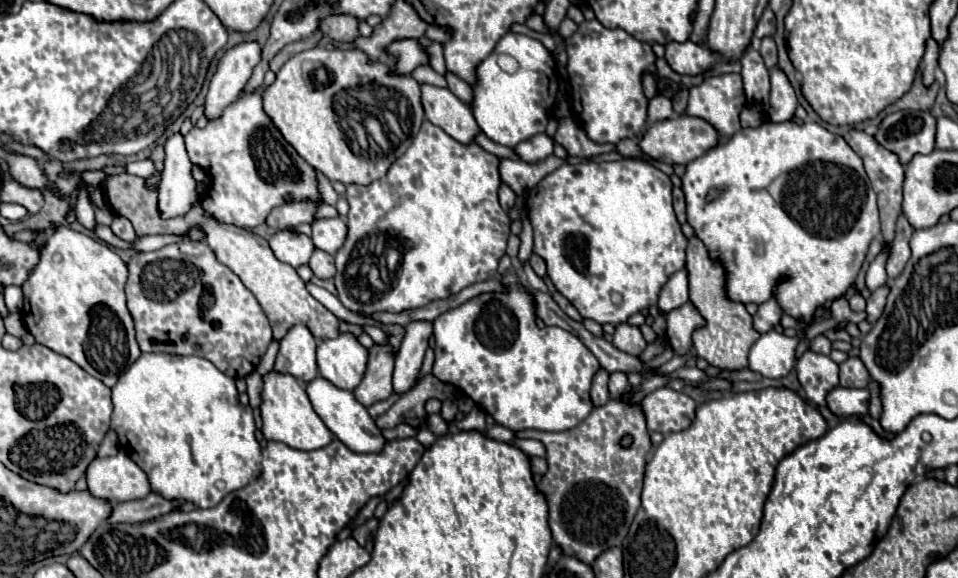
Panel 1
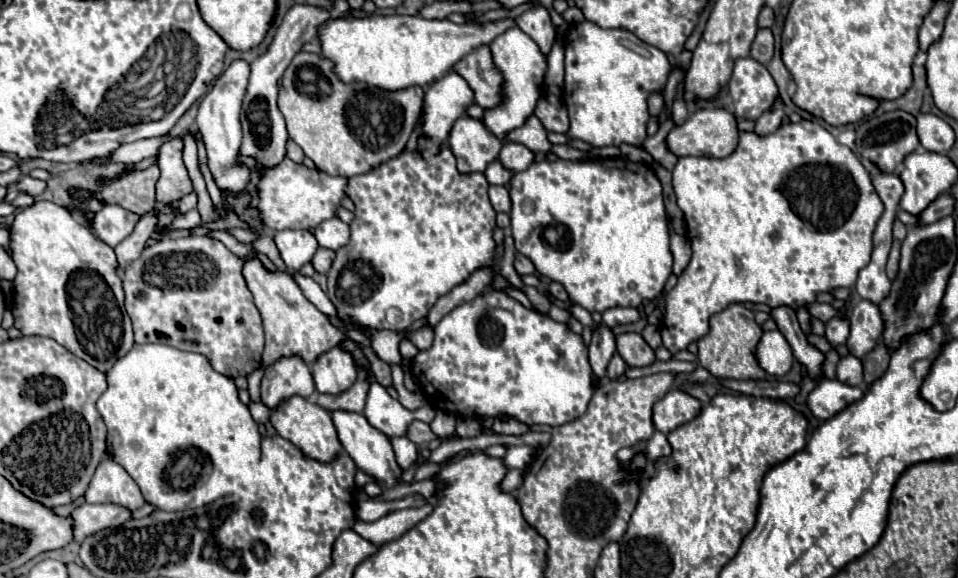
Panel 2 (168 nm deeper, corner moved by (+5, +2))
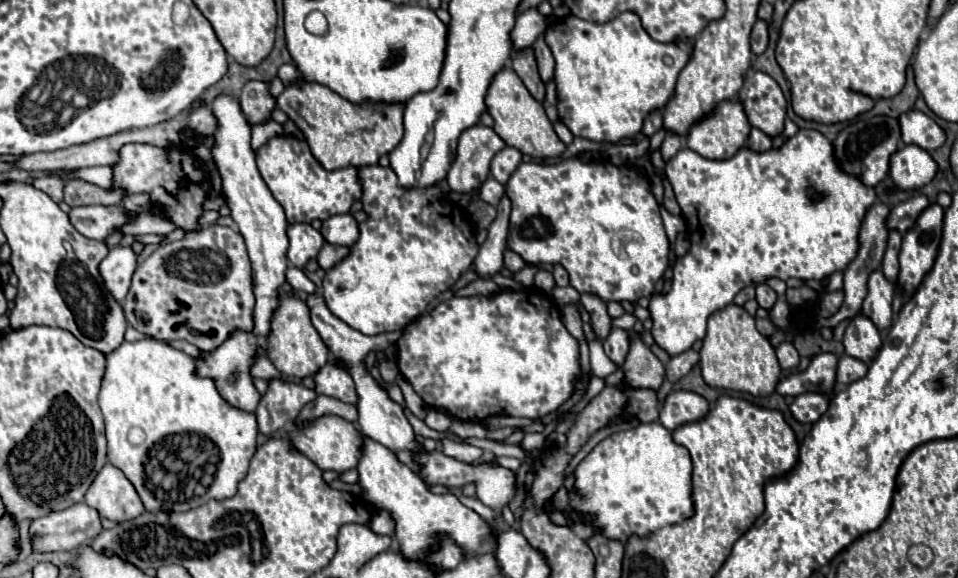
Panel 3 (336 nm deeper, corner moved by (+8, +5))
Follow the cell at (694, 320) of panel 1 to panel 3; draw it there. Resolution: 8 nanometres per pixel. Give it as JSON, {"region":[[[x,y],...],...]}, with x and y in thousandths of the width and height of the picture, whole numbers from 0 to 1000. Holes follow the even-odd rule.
{"region":[[[835,223],[814,258],[789,265],[772,258],[764,275],[741,279],[727,261],[712,254],[697,282],[695,303],[708,341],[712,372],[720,400],[720,434],[706,448],[704,483],[697,507],[683,507],[678,517],[681,583],[699,618],[718,607],[737,580],[739,548],[764,524],[766,510],[783,493],[797,490],[802,479],[858,483],[885,462],[896,434],[896,400],[904,362],[914,348],[914,330],[877,296],[868,247],[854,227]]]}

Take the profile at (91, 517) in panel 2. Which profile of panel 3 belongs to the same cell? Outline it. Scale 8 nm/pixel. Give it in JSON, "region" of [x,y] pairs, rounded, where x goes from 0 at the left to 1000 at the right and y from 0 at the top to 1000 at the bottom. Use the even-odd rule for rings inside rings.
{"region":[[[79,870],[67,884],[40,894],[29,915],[33,957],[79,953],[84,943],[94,939],[104,919],[104,891],[90,870]]]}

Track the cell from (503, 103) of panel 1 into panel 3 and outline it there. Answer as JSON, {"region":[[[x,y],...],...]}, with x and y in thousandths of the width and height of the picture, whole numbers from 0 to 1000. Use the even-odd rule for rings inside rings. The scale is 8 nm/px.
{"region":[[[549,16],[541,26],[539,43],[534,50],[534,71],[537,85],[543,88],[547,81],[553,81],[562,61],[566,61],[572,47],[572,29],[564,26],[559,16]]]}

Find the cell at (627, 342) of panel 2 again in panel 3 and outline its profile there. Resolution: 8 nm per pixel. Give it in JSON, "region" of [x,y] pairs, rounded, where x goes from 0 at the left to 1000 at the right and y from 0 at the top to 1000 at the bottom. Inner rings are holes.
{"region":[[[660,583],[658,607],[649,631],[649,642],[653,666],[658,666],[660,673],[687,676],[693,659],[693,631],[666,583]]]}

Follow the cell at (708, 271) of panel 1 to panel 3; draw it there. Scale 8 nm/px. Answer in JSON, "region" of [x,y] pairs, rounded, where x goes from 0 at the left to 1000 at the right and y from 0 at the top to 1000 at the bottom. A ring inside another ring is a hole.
{"region":[[[760,528],[739,552],[739,573],[731,604],[731,635],[737,666],[747,673],[775,676],[787,687],[802,687],[808,680],[816,652],[814,628],[810,625],[810,607],[802,583],[791,576],[787,548],[770,528]]]}

